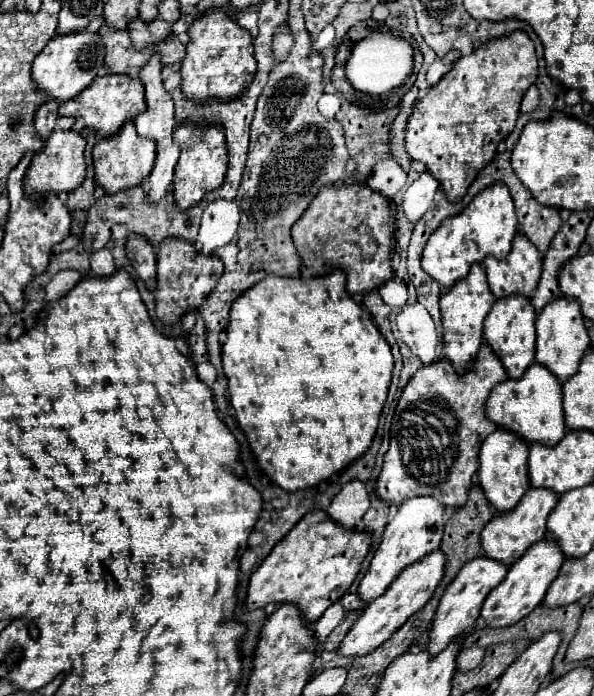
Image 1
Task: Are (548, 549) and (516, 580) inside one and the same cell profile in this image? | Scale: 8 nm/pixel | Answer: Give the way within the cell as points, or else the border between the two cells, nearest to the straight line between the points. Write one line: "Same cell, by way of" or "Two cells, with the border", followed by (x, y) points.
Same cell, by way of (531, 562)

